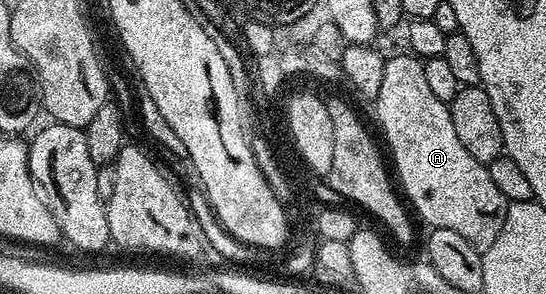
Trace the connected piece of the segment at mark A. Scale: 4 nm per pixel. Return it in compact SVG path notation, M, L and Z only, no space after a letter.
M410 52L388 57L385 61L381 88L373 100L373 106L375 106L375 118L383 129L382 141L385 146L387 141L387 146L391 149L390 161L393 163L398 185L410 209L416 215L419 213L428 222L428 227L449 228L449 232L457 232L460 236L465 236L465 240L469 240L469 244L473 244L473 248L481 252L493 248L493 240L497 240L505 224L508 200L505 196L501 196L497 184L493 184L493 176L489 176L487 166L473 160L473 156L469 156L469 151L461 145L457 131L453 128L450 105L437 100L437 95L429 88L429 83L425 81L423 62Z

